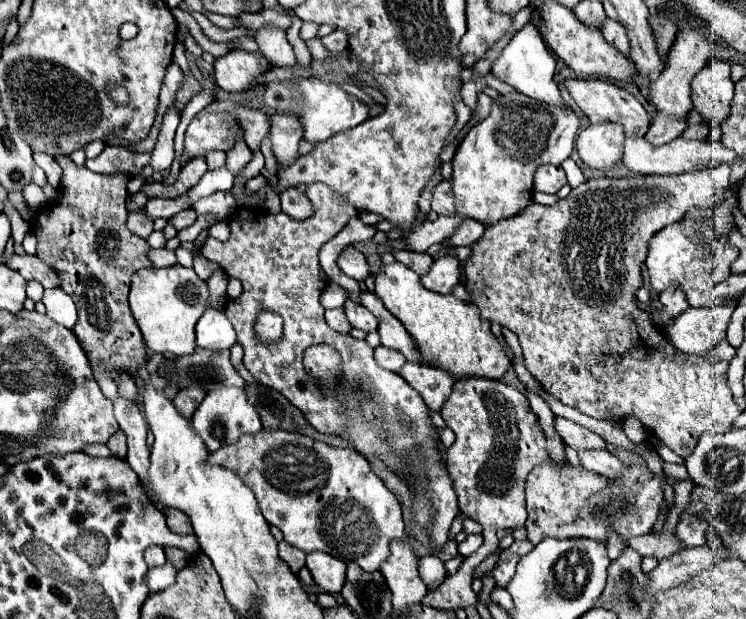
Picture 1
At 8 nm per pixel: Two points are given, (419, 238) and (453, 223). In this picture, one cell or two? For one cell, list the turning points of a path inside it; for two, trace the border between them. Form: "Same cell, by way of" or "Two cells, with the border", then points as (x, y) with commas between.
Same cell, by way of (436, 235)

